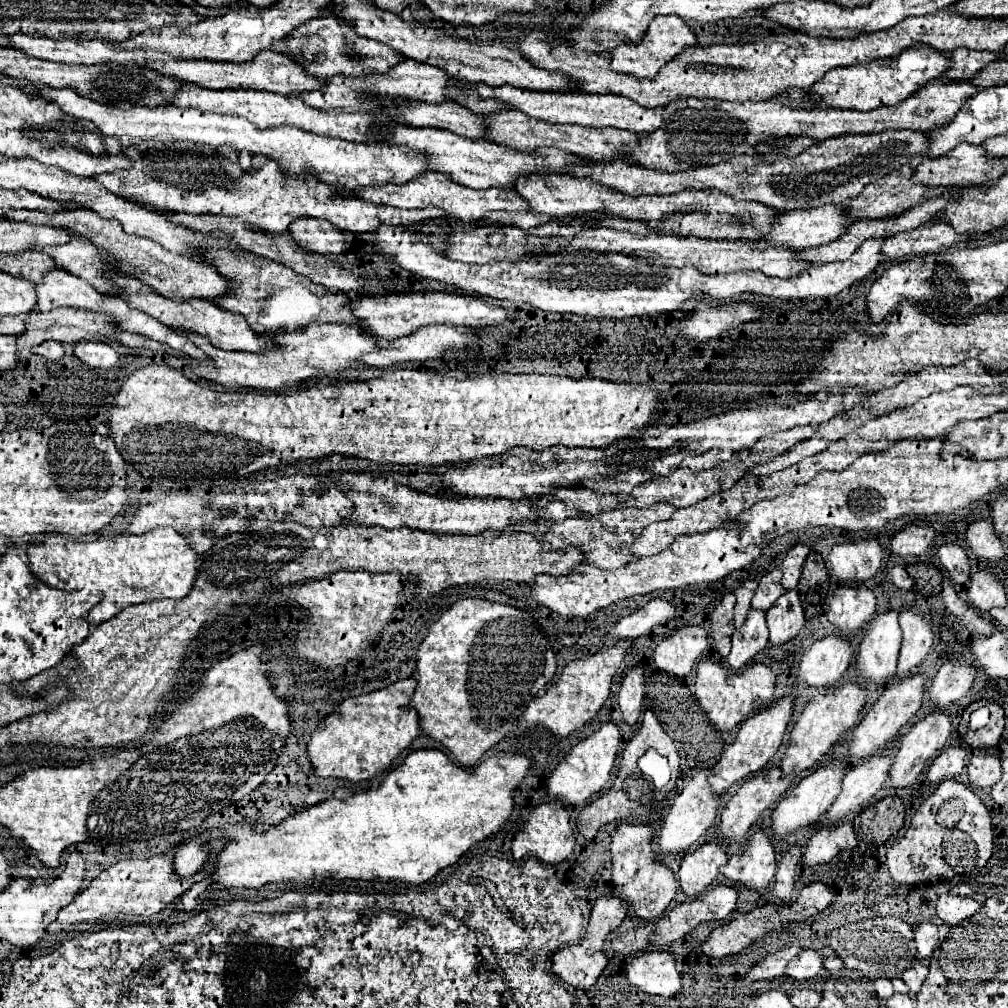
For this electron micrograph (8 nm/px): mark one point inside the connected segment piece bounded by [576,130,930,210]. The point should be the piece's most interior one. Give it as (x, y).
(831, 172)

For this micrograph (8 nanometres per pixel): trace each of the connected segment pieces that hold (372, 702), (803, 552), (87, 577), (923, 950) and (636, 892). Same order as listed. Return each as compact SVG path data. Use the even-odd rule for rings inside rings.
M404 678L388 688L348 698L324 718L308 742L310 762L318 776L346 778L352 782L386 772L398 754L420 734L420 716L408 704L416 688L414 678Z
M802 544L794 546L786 560L782 562L782 572L784 572L784 578L782 578L782 586L784 590L794 590L798 586L798 580L800 580L800 572L802 572L802 566L806 562L806 556L810 554L810 550Z
M156 528L142 536L120 534L94 542L76 542L66 536L56 536L56 540L28 544L26 558L30 572L44 584L64 592L84 590L98 594L100 602L86 612L86 620L98 626L130 604L156 598L184 598L196 576L198 554L194 554L188 540L172 528Z
M920 924L914 928L914 938L916 938L916 950L918 950L918 958L928 958L932 956L934 948L938 946L940 938L938 938L938 928L936 924Z
M620 824L610 844L614 892L636 912L638 918L646 922L658 920L666 912L666 908L670 906L678 890L676 878L670 872L670 868L658 862L658 854L650 844L652 838L654 838L654 830L650 826Z

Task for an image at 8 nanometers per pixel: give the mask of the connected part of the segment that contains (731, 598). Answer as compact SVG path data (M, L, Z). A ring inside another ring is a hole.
M728 592L722 602L714 608L714 612L710 614L710 622L712 622L712 640L714 640L714 648L716 652L726 658L730 652L730 636L734 632L734 624L732 624L732 612L734 612L734 604L736 604L736 596L732 592Z

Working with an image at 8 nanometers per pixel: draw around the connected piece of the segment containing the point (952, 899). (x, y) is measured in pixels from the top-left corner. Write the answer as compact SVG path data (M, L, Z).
M942 894L936 904L936 916L950 926L956 926L964 918L970 918L974 912L978 912L982 904L972 900L972 898L960 898L960 896L950 896Z

